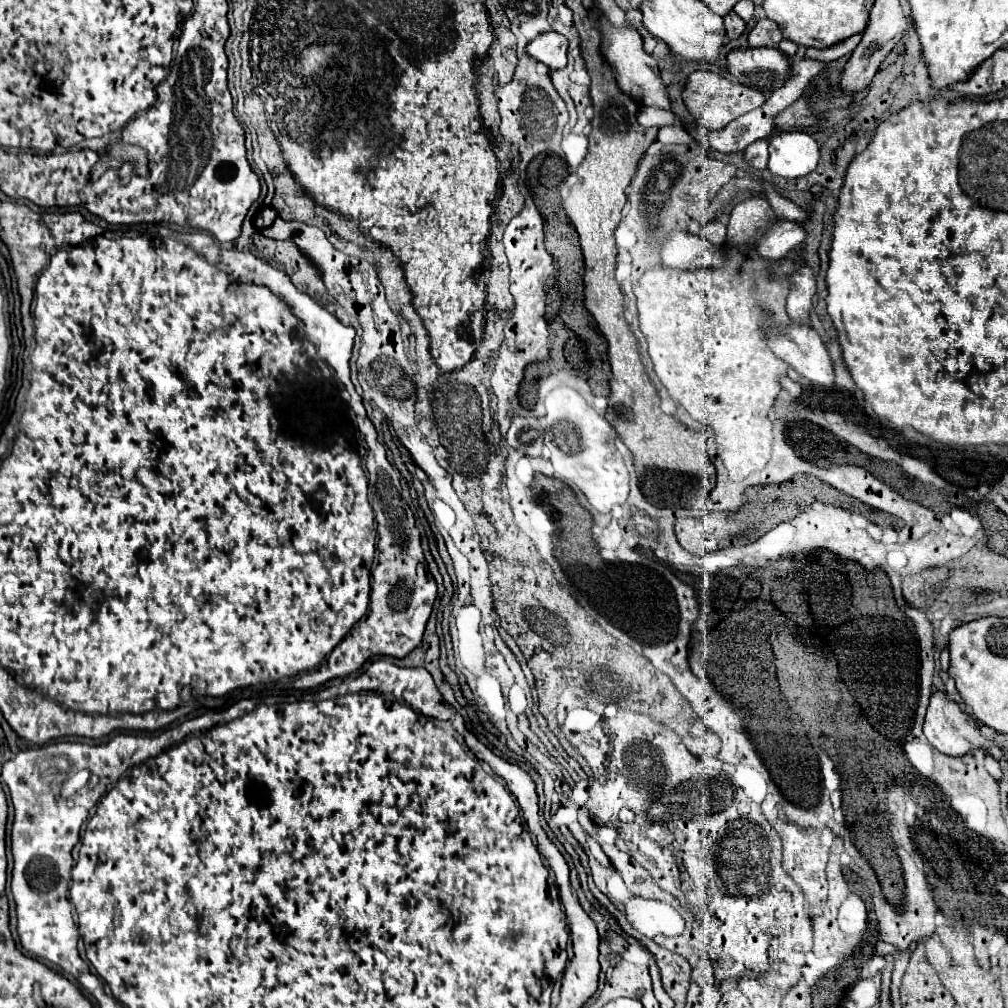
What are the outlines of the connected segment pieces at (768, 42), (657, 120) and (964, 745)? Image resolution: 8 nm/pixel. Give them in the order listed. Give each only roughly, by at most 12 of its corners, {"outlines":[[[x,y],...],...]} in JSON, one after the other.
{"outlines":[[[757,19],[751,47],[777,47],[783,39],[777,23]],[[642,107],[637,121],[643,127],[675,123],[675,113],[659,107]],[[945,691],[931,693],[923,735],[947,755],[991,741]]]}

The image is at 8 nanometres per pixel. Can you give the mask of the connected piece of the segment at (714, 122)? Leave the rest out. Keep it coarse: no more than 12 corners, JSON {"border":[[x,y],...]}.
{"border":[[711,71],[687,77],[683,101],[717,131],[761,107],[761,91]]}

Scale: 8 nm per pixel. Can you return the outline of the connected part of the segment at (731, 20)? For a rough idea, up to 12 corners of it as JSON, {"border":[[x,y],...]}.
{"border":[[737,13],[727,15],[725,29],[729,39],[739,39],[745,21]]}

